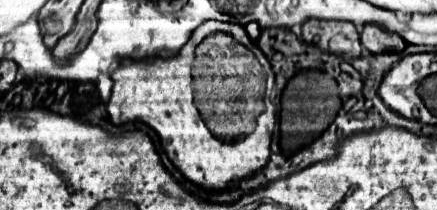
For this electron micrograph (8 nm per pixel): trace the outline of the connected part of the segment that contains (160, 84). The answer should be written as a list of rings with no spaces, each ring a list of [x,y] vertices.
[[[214,21],[198,27],[190,41],[180,49],[176,57],[152,59],[152,61],[122,61],[120,67],[112,73],[112,97],[108,103],[108,113],[114,125],[124,125],[126,121],[142,121],[152,127],[174,167],[194,185],[206,191],[226,191],[230,185],[258,173],[264,169],[270,157],[270,139],[276,125],[274,113],[262,113],[256,119],[256,131],[242,137],[240,141],[220,141],[216,139],[192,101],[192,61],[194,49],[202,39],[214,33]]]

